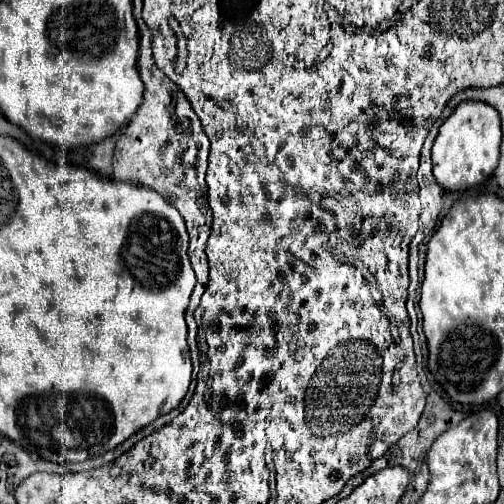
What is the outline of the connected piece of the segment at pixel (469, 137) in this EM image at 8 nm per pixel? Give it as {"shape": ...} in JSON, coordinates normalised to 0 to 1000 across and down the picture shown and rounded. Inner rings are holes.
{"shape":[[[923,200],[895,232],[871,252],[871,268],[855,292],[859,304],[859,351],[883,379],[915,379],[966,359],[986,331],[994,288],[990,224],[962,204]]]}

